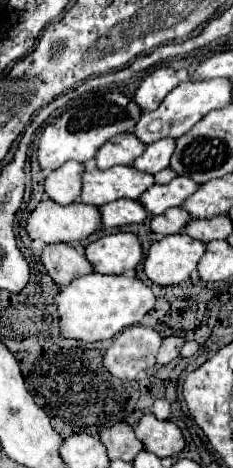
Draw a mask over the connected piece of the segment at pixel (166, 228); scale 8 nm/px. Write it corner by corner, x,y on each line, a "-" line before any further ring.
175,206
175,208
165,210
159,216
153,216
151,230
157,234
165,234
165,236
179,234
187,226
189,220
191,220
191,214
187,210
183,210
183,206

